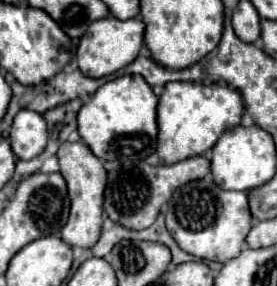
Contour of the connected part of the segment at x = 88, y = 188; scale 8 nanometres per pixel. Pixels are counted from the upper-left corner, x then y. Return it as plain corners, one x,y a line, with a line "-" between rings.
64,142
58,150
60,160
60,174
64,176
68,184
68,196
70,196
70,218
66,226
62,228
62,240
70,246
80,248
92,248
100,238
102,228
102,214
104,214
104,188
106,188
106,170
102,166
102,160
98,160
92,150
82,142

